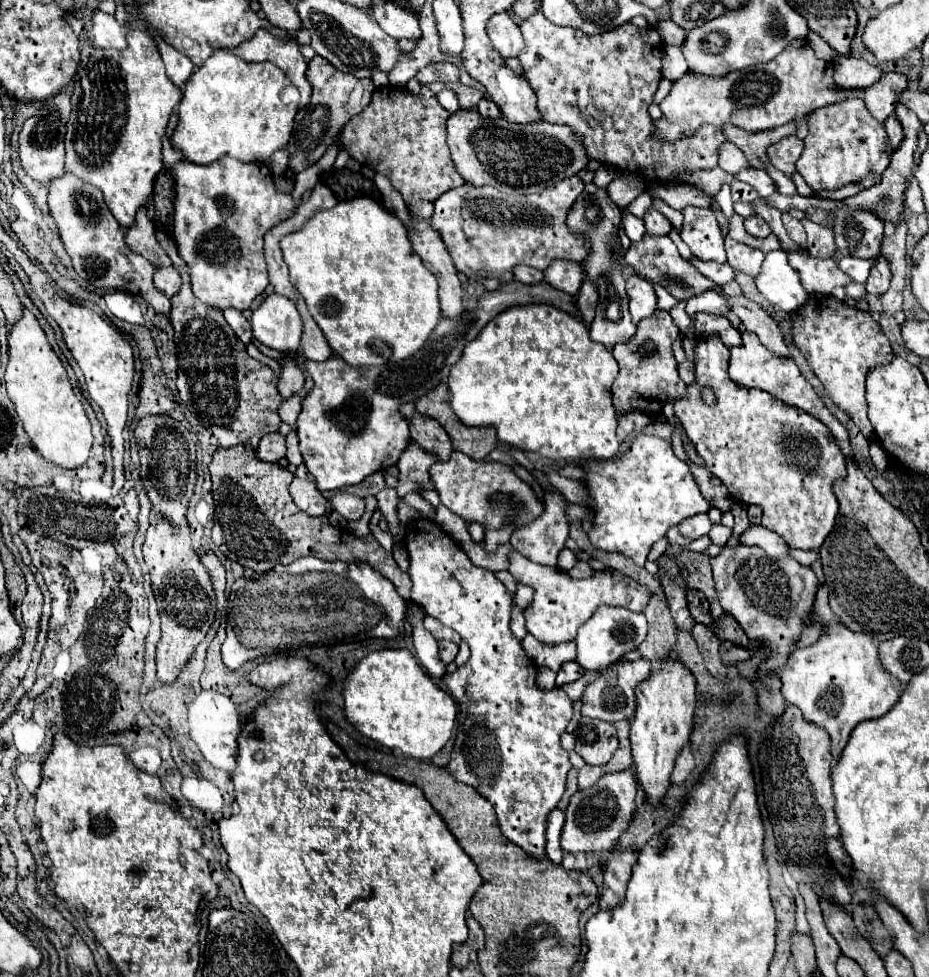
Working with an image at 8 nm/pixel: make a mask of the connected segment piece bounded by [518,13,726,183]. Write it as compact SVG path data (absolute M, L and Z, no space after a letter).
M534 13L520 23L520 31L526 39L526 51L518 59L524 67L526 81L538 97L538 109L542 113L542 119L548 123L568 125L572 133L582 141L588 159L596 159L602 165L614 167L622 173L638 173L646 183L682 183L686 173L718 167L718 149L722 143L726 143L726 137L716 127L702 127L698 135L682 139L682 143L674 143L674 147L654 147L654 143L646 139L646 131L650 131L652 123L648 107L662 79L660 59L664 45L654 27L638 31L634 25L624 23L614 31L606 31L606 35L588 37L582 31L550 23L542 13Z

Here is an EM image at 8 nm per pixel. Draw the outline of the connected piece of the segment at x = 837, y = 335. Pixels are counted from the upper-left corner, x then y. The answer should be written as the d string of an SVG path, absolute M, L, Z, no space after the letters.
M832 297L832 303L806 303L802 311L794 315L794 343L804 351L812 371L826 385L830 399L850 415L850 419L860 427L864 437L872 437L872 425L866 417L864 381L866 373L892 359L892 347L882 327L870 317L868 311L856 311L846 307L842 301Z

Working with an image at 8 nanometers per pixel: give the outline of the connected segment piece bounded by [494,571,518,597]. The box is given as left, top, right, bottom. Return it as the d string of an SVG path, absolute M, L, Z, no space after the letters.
M496 571L494 575L496 575L496 579L506 587L506 591L514 597L514 595L516 595L516 585L518 585L518 583L516 583L516 579L514 579L508 571Z

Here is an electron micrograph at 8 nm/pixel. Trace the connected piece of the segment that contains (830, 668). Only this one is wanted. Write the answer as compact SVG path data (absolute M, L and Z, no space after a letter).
M834 623L828 625L826 633L810 647L804 649L796 649L794 655L790 655L790 663L784 667L784 671L780 673L780 681L782 681L782 695L788 703L796 705L808 721L812 721L814 725L826 729L832 737L832 747L834 747L834 759L840 757L850 731L864 719L876 719L886 715L892 705L898 701L900 693L902 693L902 685L900 681L890 675L878 657L878 645L870 635L864 633L856 633L850 631L844 623Z

